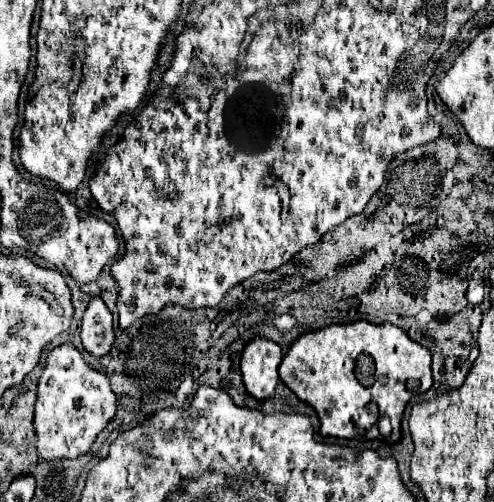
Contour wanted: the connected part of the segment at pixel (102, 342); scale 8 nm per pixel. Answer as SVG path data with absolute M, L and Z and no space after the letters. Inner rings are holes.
M94 297L88 303L88 309L82 319L82 345L94 357L104 357L110 353L114 343L114 329L112 329L112 313L104 305L100 297Z

